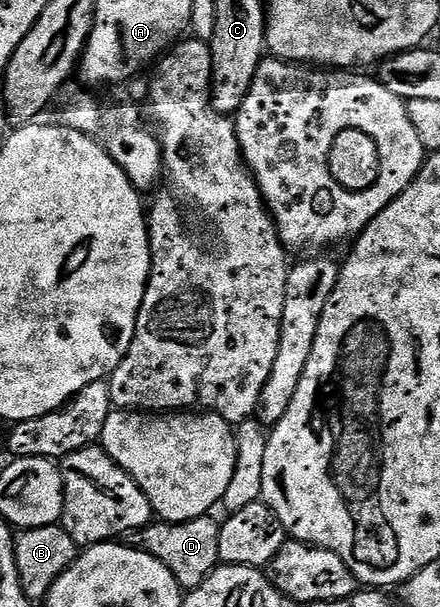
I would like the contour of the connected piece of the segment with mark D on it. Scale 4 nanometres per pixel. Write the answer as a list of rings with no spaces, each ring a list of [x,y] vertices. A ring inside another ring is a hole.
[[[213,515],[196,517],[190,521],[154,520],[153,524],[128,534],[128,544],[134,549],[141,549],[147,555],[159,559],[171,575],[181,584],[182,590],[197,589],[213,574],[219,565],[219,531],[218,518]]]

